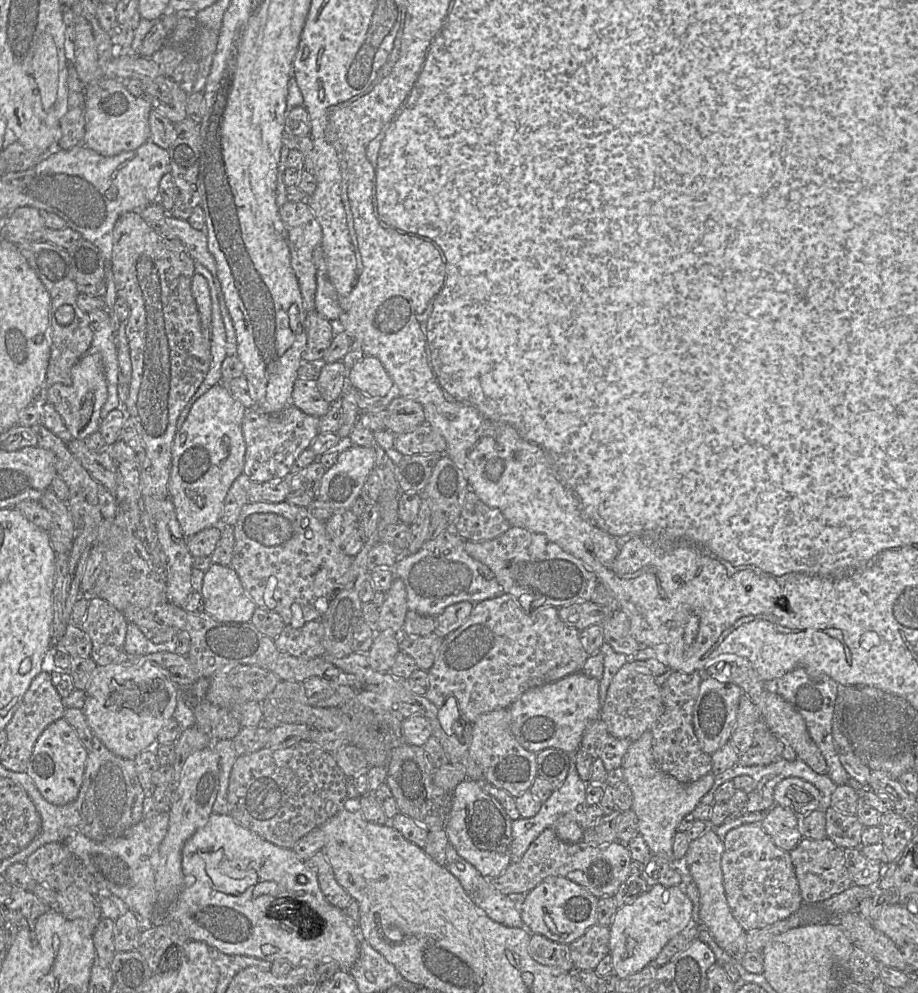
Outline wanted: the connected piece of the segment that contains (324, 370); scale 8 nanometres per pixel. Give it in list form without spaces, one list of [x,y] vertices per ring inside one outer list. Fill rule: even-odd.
[[[342,361],[321,366],[317,387],[321,396],[330,404],[337,404],[347,391],[348,371]]]

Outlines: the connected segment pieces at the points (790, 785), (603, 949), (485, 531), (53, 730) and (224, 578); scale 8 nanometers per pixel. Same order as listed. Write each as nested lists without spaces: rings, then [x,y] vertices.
[[[789,777],[776,785],[774,800],[777,805],[790,808],[798,816],[803,816],[819,809],[821,793],[812,783]]]
[[[595,924],[569,944],[573,970],[592,971],[609,954],[609,926]]]
[[[469,489],[460,516],[452,528],[465,541],[479,542],[502,535],[510,526],[499,509],[483,503]]]
[[[60,718],[48,725],[37,739],[26,773],[46,801],[59,806],[66,805],[79,794],[88,753],[72,726]]]
[[[211,563],[200,594],[204,612],[219,622],[250,622],[257,607],[231,566]]]

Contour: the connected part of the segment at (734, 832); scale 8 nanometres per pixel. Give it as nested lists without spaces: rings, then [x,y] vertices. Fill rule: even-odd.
[[[761,822],[743,824],[731,829],[723,841],[721,868],[726,899],[733,917],[745,932],[761,929],[796,912],[803,904],[799,884],[789,852],[777,847],[765,833]]]

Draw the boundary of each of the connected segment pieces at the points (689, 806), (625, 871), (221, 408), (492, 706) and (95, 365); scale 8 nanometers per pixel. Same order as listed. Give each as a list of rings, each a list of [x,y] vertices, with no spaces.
[[[646,730],[637,740],[632,741],[624,754],[622,765],[624,781],[633,793],[631,810],[638,818],[639,834],[651,853],[668,862],[675,861],[673,838],[681,820],[700,803],[701,798],[711,789],[715,775],[711,772],[691,783],[681,783],[664,773],[656,764],[652,753],[652,731]]]
[[[547,828],[530,844],[518,862],[510,863],[499,876],[489,880],[496,890],[511,895],[526,894],[548,877],[563,876],[586,888],[597,898],[612,897],[630,875],[631,862],[627,846],[618,841],[600,846],[584,841],[564,842],[553,828]]]
[[[220,383],[195,401],[181,429],[176,431],[171,448],[168,497],[173,502],[177,520],[186,538],[220,524],[226,494],[235,479],[243,474],[246,443],[241,425],[246,411],[241,402],[231,395],[226,385]]]
[[[504,593],[474,604],[468,619],[443,638],[435,661],[427,671],[429,687],[424,696],[438,710],[449,698],[455,698],[459,719],[475,722],[484,713],[501,708],[508,709],[531,688],[582,672],[588,656],[580,638],[580,631],[567,626],[559,618],[558,608],[539,607],[526,611],[517,597]]]
[[[87,352],[71,369],[70,385],[56,383],[47,392],[47,403],[59,413],[74,439],[85,440],[99,431],[101,410],[107,400],[107,381],[102,359],[97,353]]]

